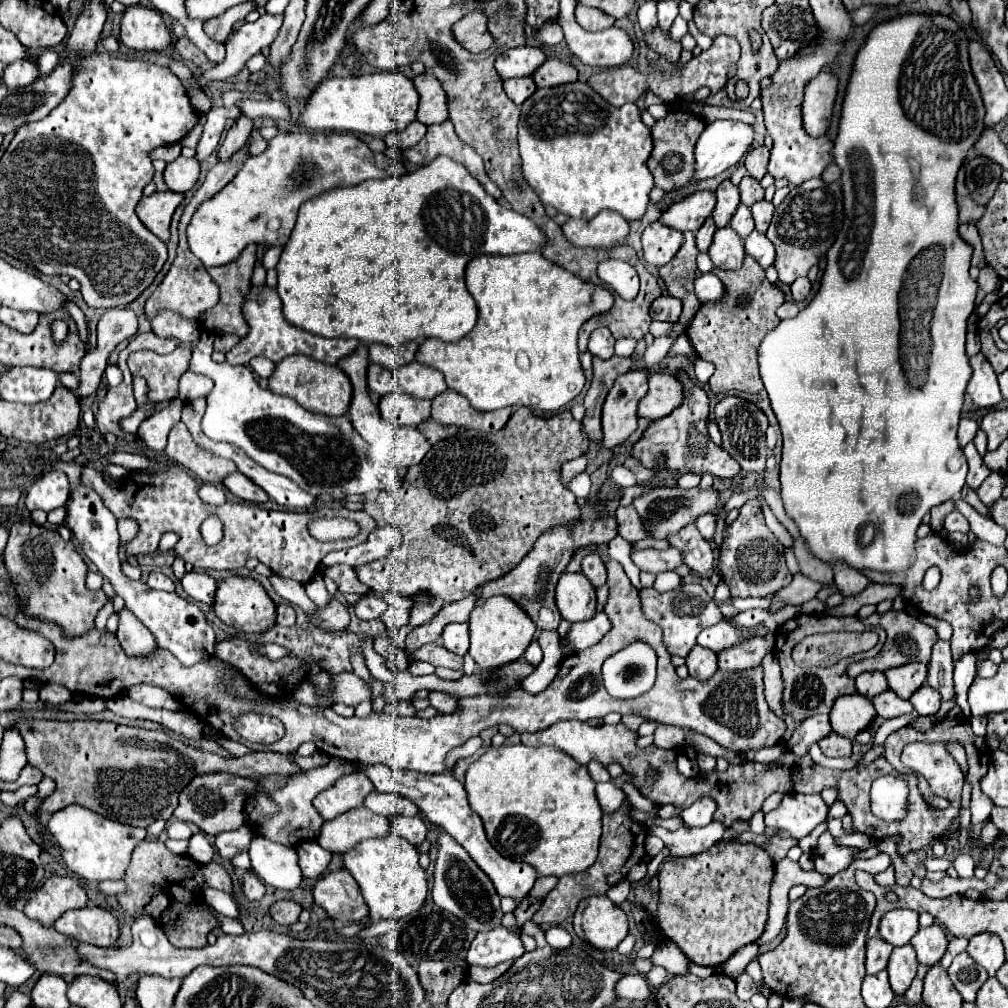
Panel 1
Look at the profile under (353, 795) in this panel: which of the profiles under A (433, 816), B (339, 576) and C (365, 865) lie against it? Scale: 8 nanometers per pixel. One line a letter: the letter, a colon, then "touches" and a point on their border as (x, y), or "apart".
A: touches (369, 779)
B: apart
C: apart

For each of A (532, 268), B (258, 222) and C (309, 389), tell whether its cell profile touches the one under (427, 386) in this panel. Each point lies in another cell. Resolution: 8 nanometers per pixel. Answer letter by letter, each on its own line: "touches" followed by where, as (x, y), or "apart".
A: touches (434, 368)
B: apart
C: apart

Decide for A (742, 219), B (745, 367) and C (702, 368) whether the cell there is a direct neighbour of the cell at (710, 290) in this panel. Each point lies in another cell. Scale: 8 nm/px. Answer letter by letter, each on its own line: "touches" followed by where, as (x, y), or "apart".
A: apart
B: touches (723, 286)
C: apart

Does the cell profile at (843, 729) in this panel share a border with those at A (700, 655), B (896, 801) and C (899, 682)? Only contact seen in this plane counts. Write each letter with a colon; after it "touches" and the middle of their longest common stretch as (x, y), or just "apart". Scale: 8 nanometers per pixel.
A: apart
B: apart
C: apart

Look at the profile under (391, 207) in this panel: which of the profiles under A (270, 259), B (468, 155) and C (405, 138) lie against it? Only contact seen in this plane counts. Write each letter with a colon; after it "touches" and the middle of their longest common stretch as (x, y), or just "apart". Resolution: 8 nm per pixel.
A: touches (279, 256)
B: touches (468, 171)
C: apart

